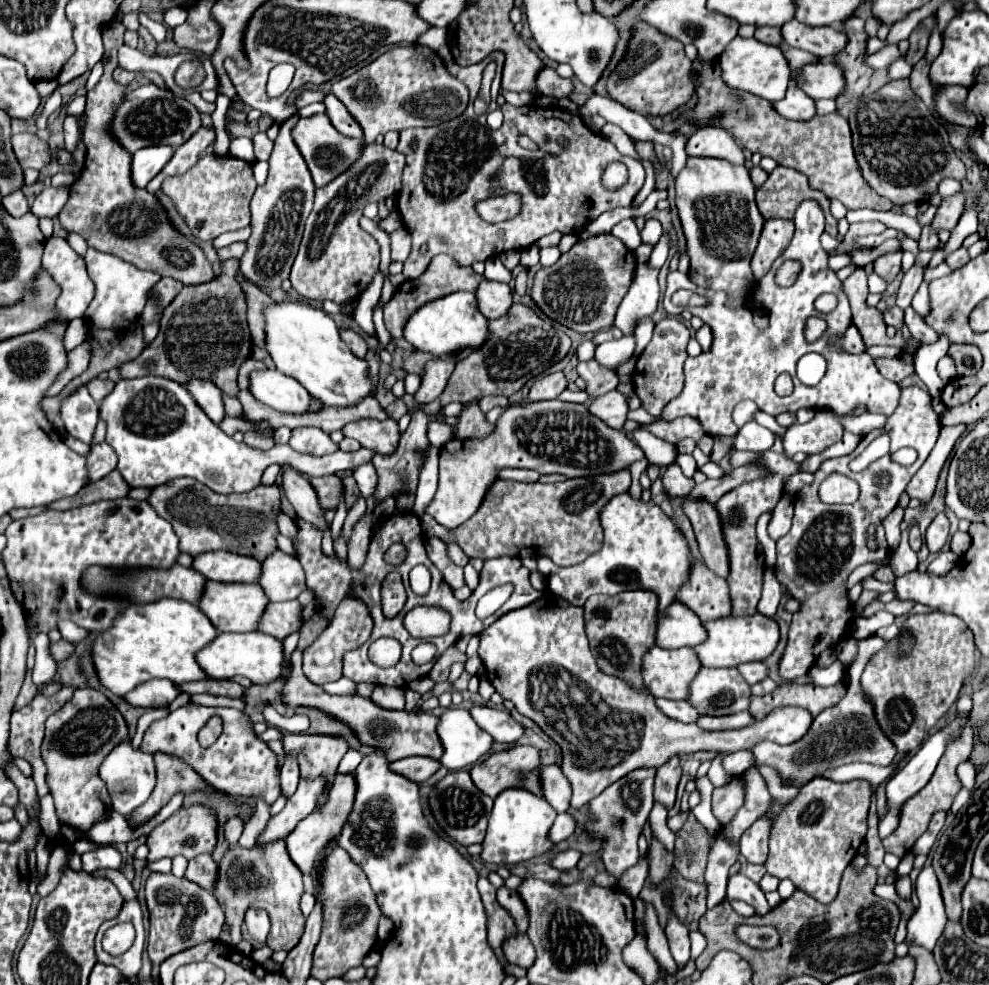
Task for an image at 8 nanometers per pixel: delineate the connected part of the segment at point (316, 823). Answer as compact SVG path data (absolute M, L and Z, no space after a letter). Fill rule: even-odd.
M336 774L328 802L322 808L316 808L308 818L298 822L298 826L284 840L288 854L290 854L290 860L300 868L302 874L312 872L316 854L322 852L328 846L328 842L338 836L338 832L342 832L342 824L346 824L346 816L350 814L352 804L354 804L354 774Z

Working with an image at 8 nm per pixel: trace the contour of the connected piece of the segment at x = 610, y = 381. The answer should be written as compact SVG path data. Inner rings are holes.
M594 358L588 362L578 362L578 374L588 382L586 390L590 392L590 400L614 390L618 384L616 372L598 364Z

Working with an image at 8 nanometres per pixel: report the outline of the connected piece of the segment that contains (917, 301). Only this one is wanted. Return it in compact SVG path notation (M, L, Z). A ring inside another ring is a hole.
M922 282L922 284L920 284L920 288L918 288L918 290L916 290L916 294L914 294L912 308L914 308L918 314L926 316L926 312L930 310L928 302L930 302L930 298L928 298L928 282Z

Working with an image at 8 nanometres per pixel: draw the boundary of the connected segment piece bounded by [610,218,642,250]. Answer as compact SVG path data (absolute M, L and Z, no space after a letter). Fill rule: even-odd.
M632 218L618 222L618 224L612 228L610 234L616 236L616 238L620 238L620 240L624 242L624 246L630 248L630 250L636 250L636 248L640 246L640 242L642 242L640 236L638 236L638 228L636 228L636 224L634 224Z

